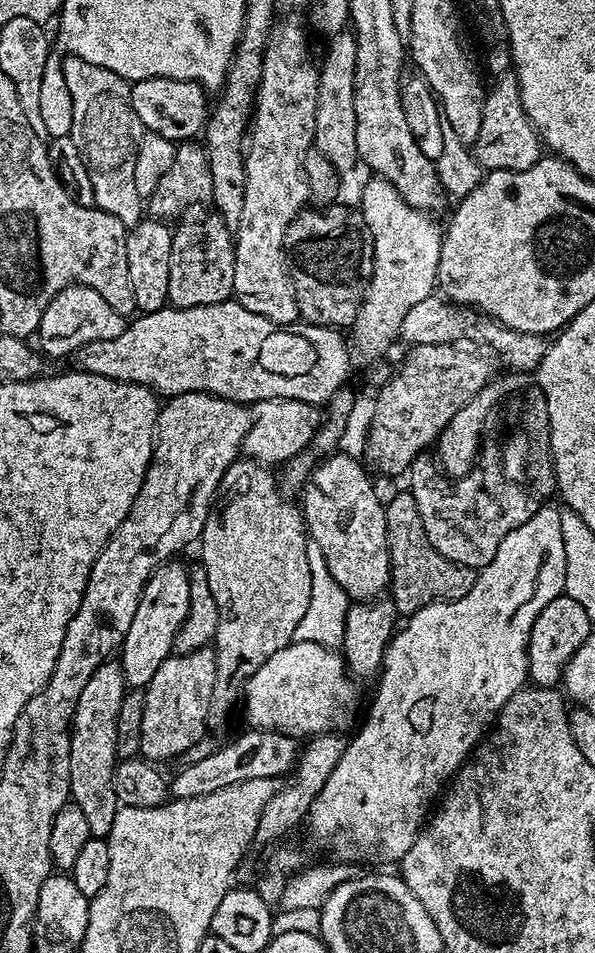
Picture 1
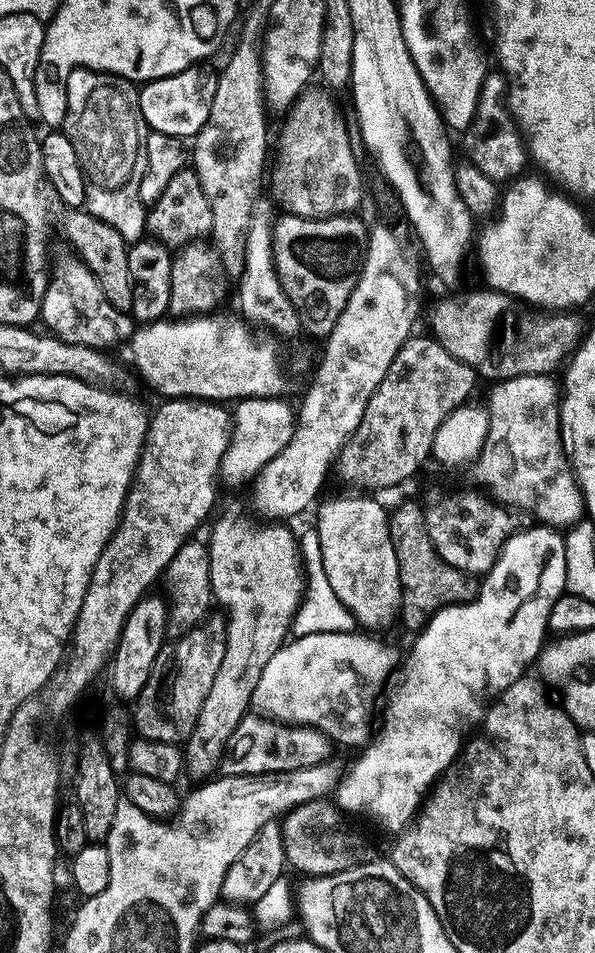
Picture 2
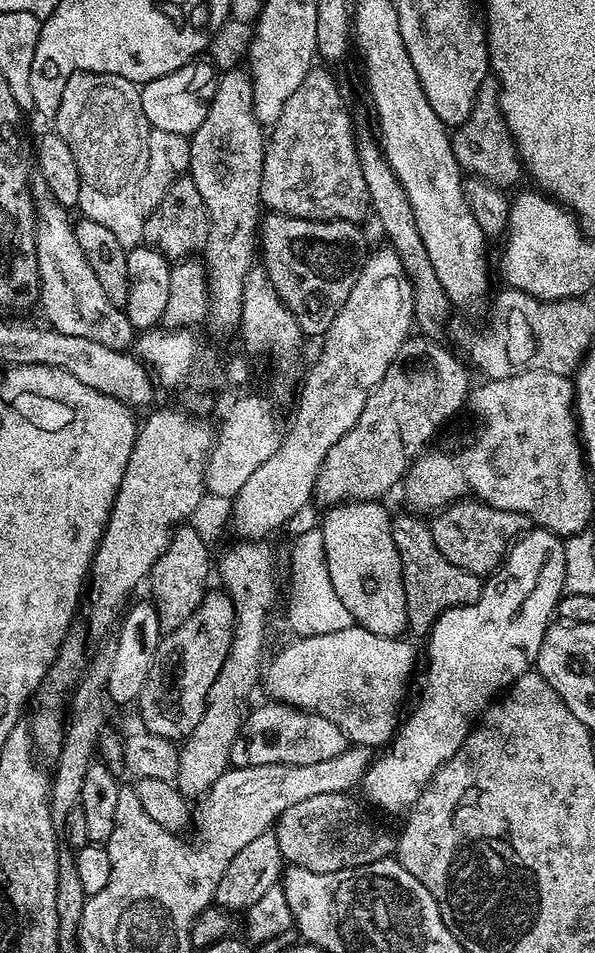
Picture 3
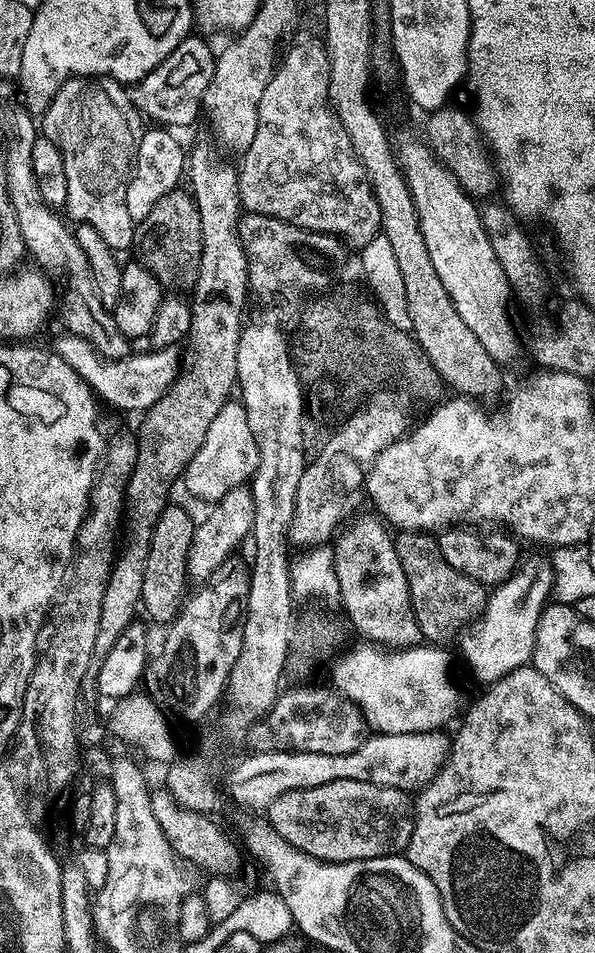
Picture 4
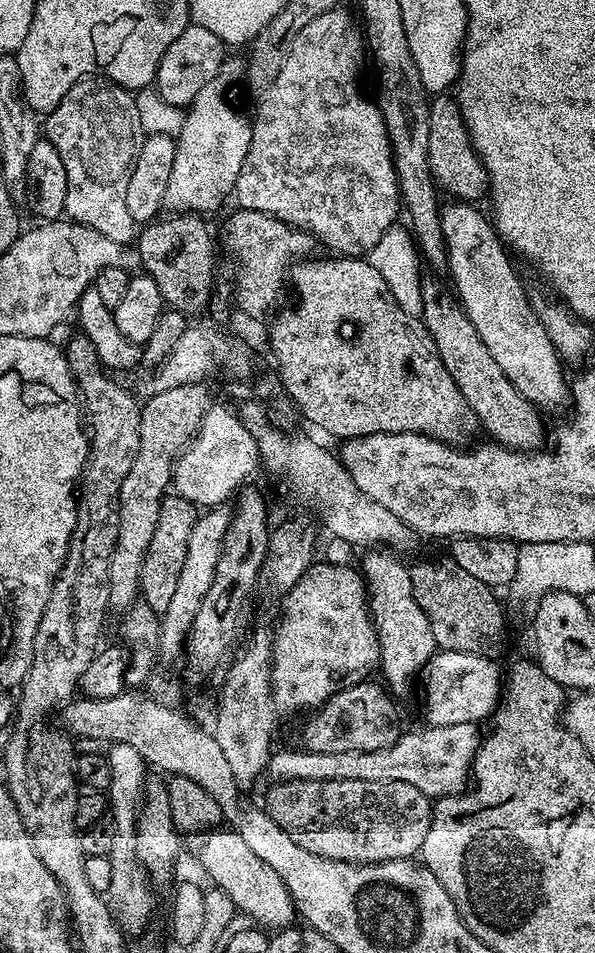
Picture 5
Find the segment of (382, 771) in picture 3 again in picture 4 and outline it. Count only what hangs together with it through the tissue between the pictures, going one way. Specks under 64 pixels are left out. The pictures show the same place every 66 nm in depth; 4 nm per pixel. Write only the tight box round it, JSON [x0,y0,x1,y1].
[460,555,553,685]

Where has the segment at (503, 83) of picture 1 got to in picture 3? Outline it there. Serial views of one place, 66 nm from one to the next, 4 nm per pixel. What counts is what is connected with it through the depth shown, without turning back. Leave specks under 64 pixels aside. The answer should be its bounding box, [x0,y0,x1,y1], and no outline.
[451,78,522,190]

